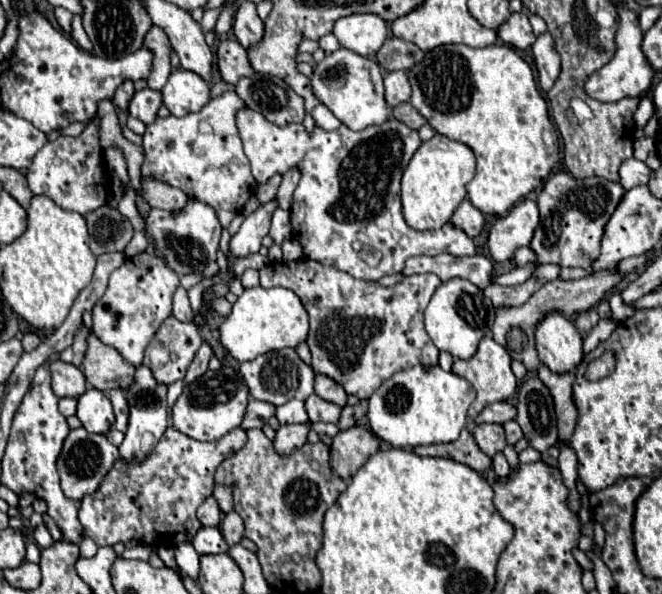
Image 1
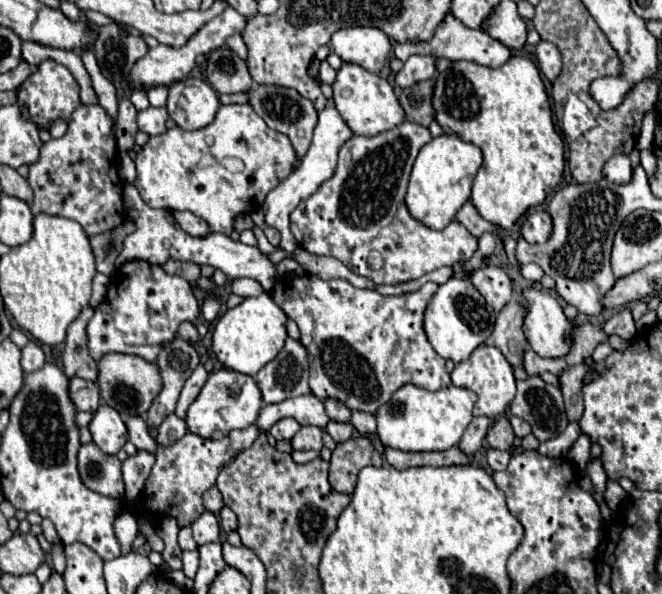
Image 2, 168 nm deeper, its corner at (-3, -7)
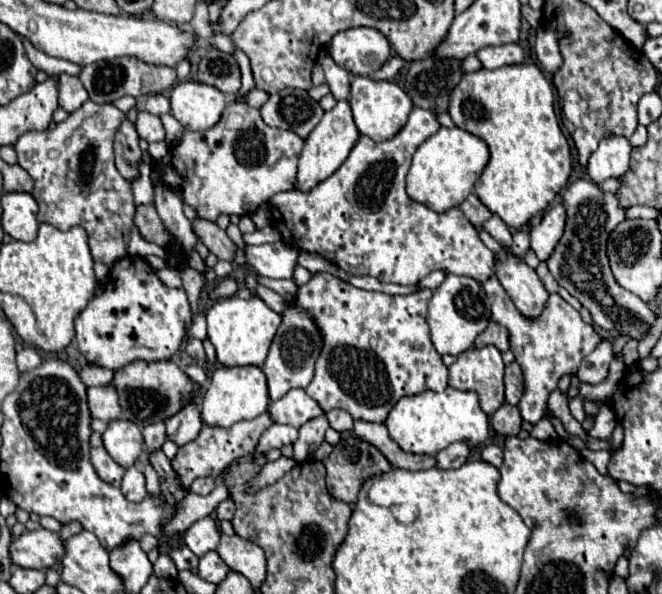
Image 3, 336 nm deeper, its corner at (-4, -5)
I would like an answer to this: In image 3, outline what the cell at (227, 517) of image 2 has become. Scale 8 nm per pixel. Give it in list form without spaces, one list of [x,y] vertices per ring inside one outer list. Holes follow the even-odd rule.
[[[227,498],[227,500],[223,500],[219,506],[217,506],[217,518],[219,520],[233,520],[233,516],[235,516],[235,504],[233,504],[233,500],[231,498]]]

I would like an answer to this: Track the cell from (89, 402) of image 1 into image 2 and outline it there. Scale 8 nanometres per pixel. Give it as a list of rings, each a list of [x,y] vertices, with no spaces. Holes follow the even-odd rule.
[[[104,404],[98,406],[88,428],[92,432],[94,444],[106,454],[116,454],[128,440],[128,432],[120,414]]]

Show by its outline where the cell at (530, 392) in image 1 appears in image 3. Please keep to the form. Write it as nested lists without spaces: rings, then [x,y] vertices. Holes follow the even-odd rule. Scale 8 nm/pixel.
[[[517,362],[505,366],[505,400],[517,404],[523,396],[523,372]]]

